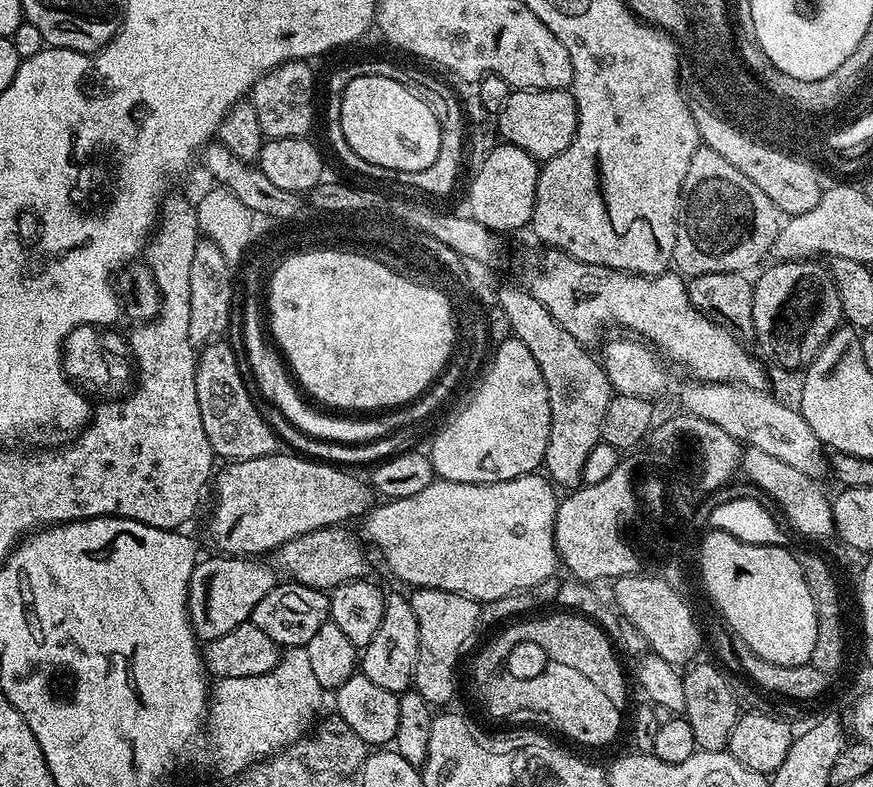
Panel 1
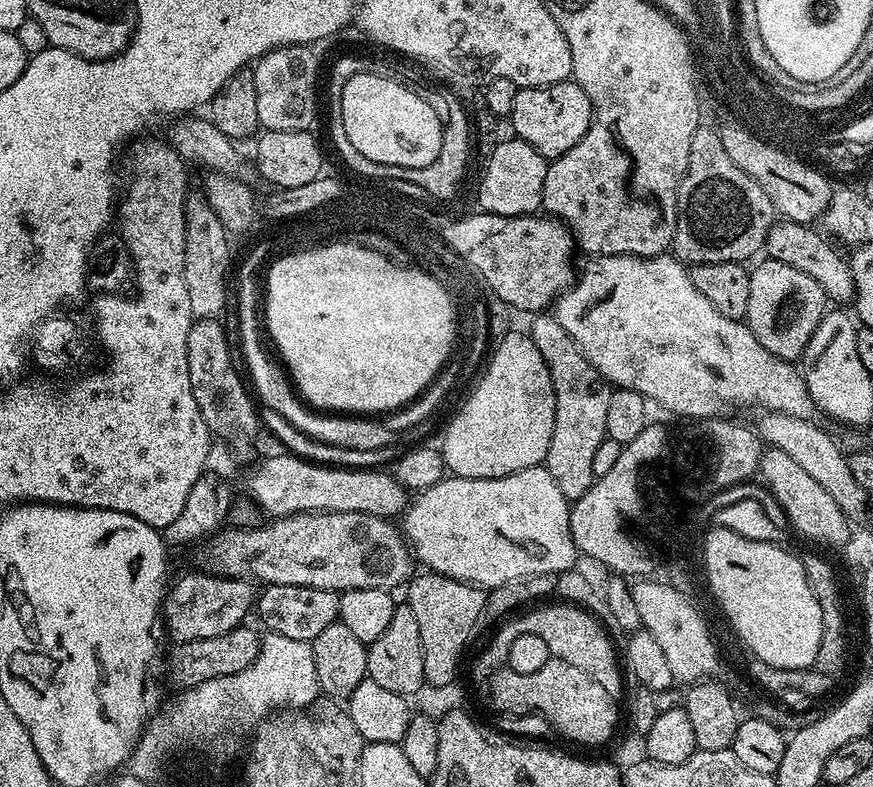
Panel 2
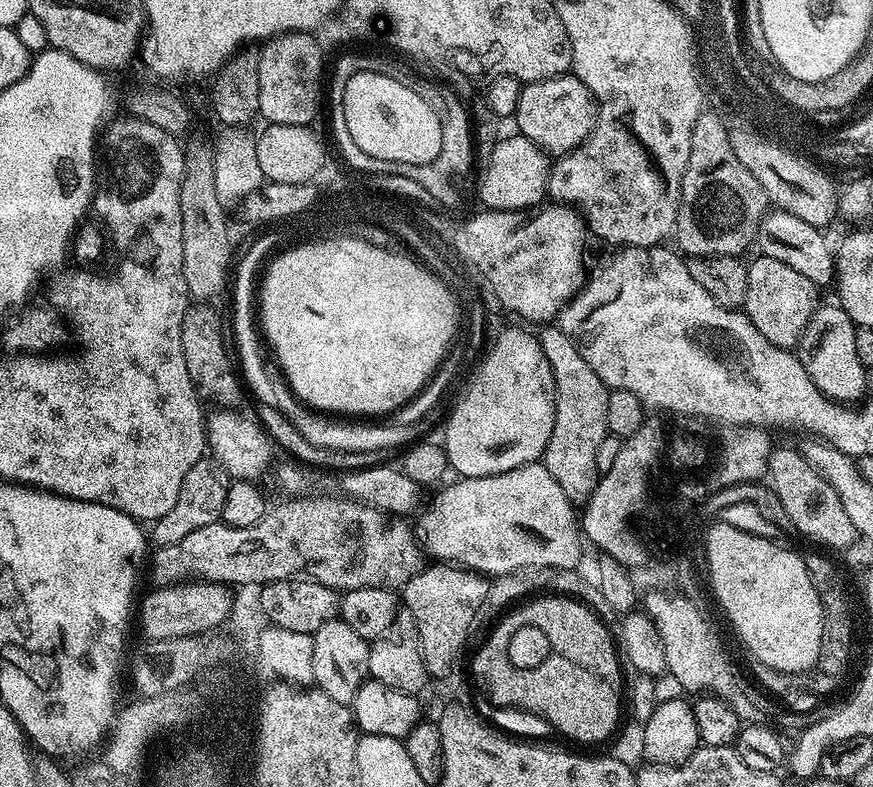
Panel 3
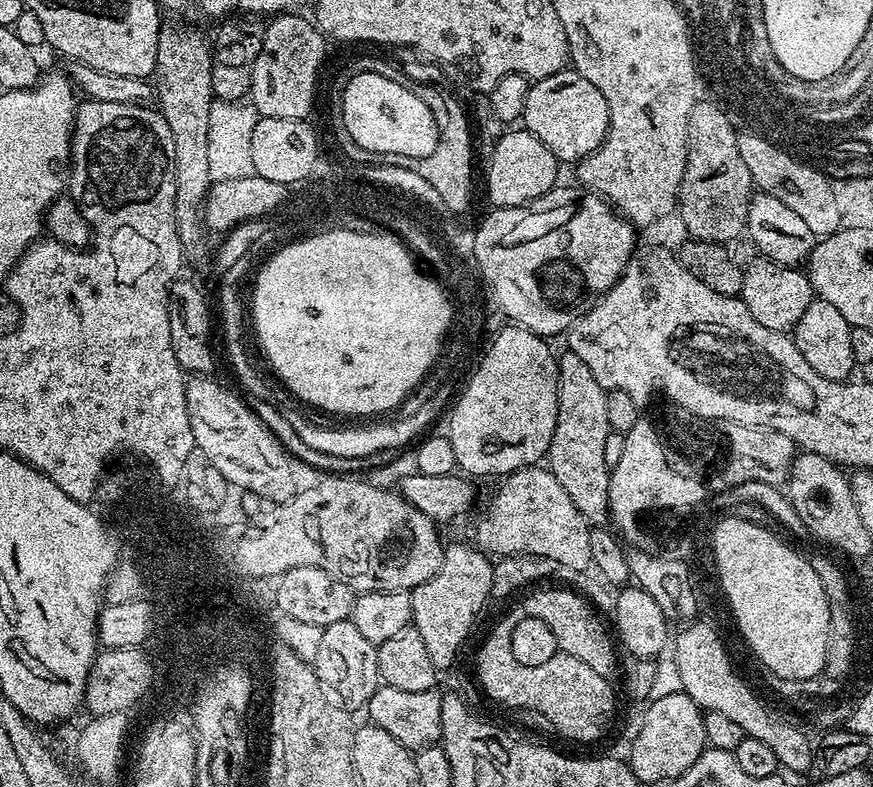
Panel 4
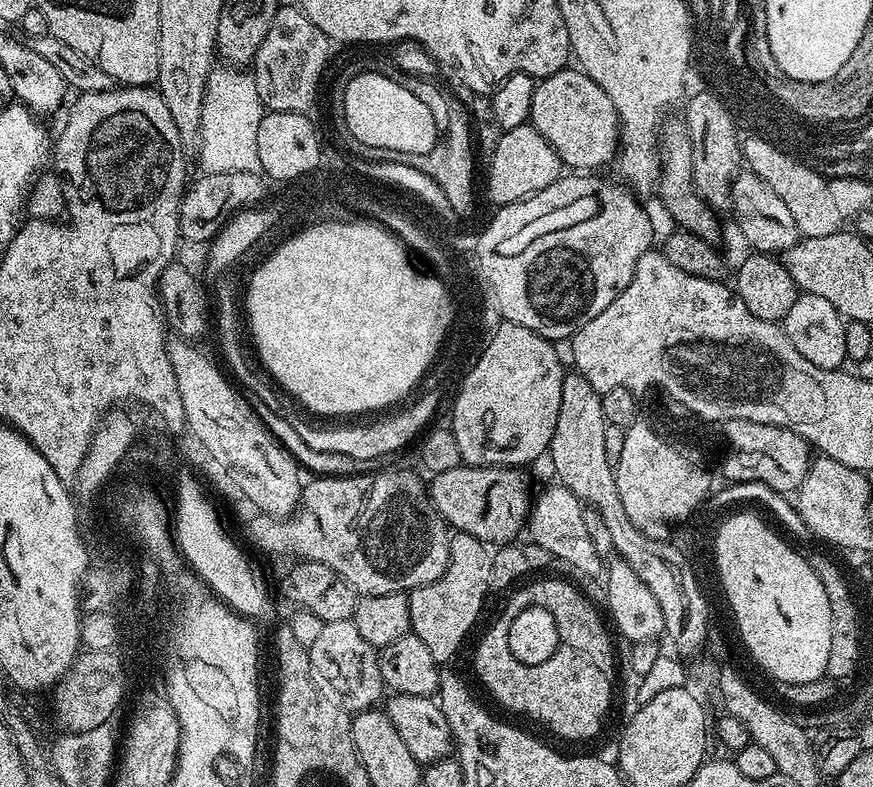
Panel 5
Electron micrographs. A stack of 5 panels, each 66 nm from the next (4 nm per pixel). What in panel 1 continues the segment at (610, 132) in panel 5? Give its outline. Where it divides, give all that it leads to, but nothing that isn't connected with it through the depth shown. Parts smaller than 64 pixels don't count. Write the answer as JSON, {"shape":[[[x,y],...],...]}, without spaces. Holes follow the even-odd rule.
{"shape":[[[562,88],[512,90],[495,117],[494,124],[503,143],[518,146],[518,150],[526,150],[537,162],[543,162],[562,154],[570,146],[578,126],[576,100],[571,91]]]}

